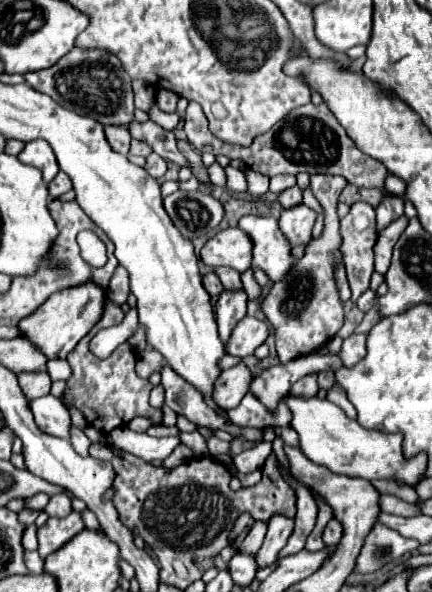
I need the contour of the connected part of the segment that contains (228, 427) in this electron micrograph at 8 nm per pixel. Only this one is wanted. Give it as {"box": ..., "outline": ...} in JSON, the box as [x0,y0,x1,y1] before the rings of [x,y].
{"box":[160,364,262,440],"outline":[[[168,364],[162,366],[160,376],[162,376],[162,386],[166,390],[166,406],[170,406],[174,412],[184,414],[198,426],[220,428],[234,436],[244,436],[248,440],[262,438],[262,432],[258,428],[238,428],[232,422],[224,422],[212,408],[206,408],[202,394],[196,392],[192,384],[186,384],[186,380],[182,380],[176,372],[172,372]]]}

